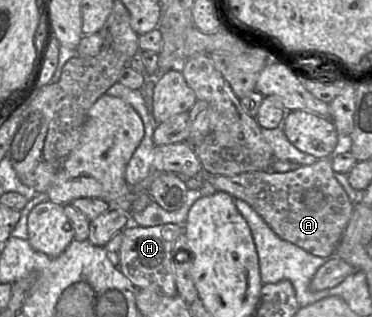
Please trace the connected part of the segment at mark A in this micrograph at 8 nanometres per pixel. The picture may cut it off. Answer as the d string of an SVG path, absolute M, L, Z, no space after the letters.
M317 159L309 165L288 172L256 171L236 175L219 175L201 172L194 176L209 182L215 189L225 192L235 199L248 203L283 240L302 248L310 254L328 259L334 254L334 248L344 233L355 209L345 189L335 177L329 159Z

